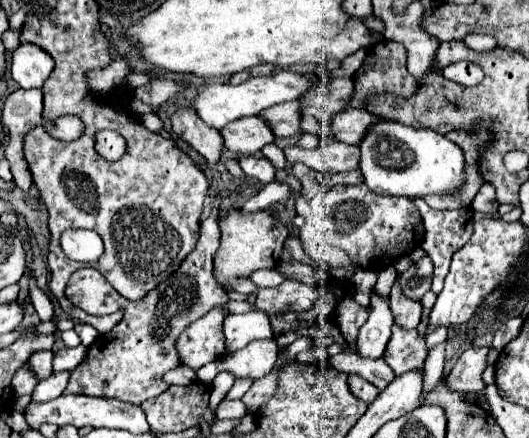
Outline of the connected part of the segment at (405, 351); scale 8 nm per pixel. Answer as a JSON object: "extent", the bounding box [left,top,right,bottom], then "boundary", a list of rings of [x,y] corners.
{"extent":[382,326,428,376],"boundary":[[[392,326],[392,338],[382,358],[394,370],[396,376],[402,376],[410,370],[422,372],[426,356],[428,356],[428,346],[420,338],[418,330],[404,330],[402,326]]]}

